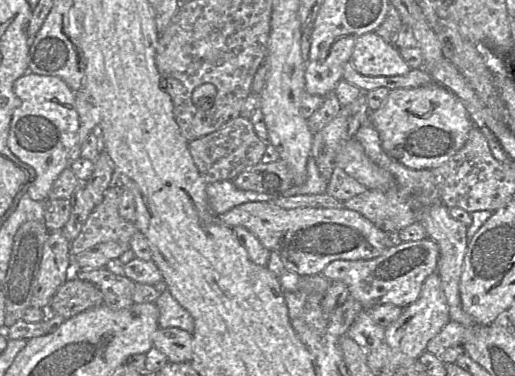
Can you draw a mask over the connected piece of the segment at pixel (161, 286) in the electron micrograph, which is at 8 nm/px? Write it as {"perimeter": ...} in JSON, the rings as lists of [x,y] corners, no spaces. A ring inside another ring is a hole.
{"perimeter":[[[163,281],[156,283],[154,287],[161,294],[155,301],[159,309],[158,324],[160,328],[181,328],[192,334],[194,320],[190,313],[174,299]]]}

